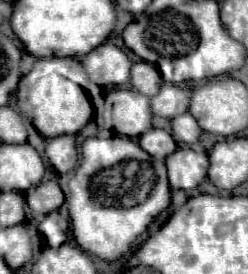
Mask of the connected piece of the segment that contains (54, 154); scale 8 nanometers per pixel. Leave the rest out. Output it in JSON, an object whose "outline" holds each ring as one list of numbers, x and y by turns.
{"outline":[[63,135,63,137,53,137,47,143,45,151,49,163,61,173,69,173,77,165,77,149,75,149,75,135]]}

